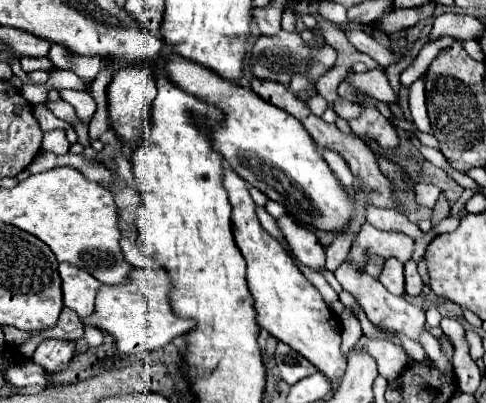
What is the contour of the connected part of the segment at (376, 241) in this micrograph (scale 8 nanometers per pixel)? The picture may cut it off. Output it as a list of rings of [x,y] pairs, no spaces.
[[[364,223],[350,247],[348,263],[356,265],[362,271],[370,257],[382,257],[382,259],[397,257],[402,264],[405,264],[412,258],[412,251],[414,251],[414,239],[410,239],[408,235],[380,231],[370,223]]]

